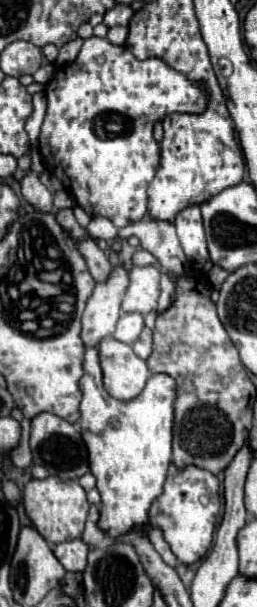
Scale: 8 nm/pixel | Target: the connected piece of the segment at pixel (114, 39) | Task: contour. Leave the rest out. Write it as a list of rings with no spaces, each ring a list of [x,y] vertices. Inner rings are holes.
[[[111,27],[107,39],[109,39],[113,45],[123,45],[125,39],[127,39],[127,27]]]

